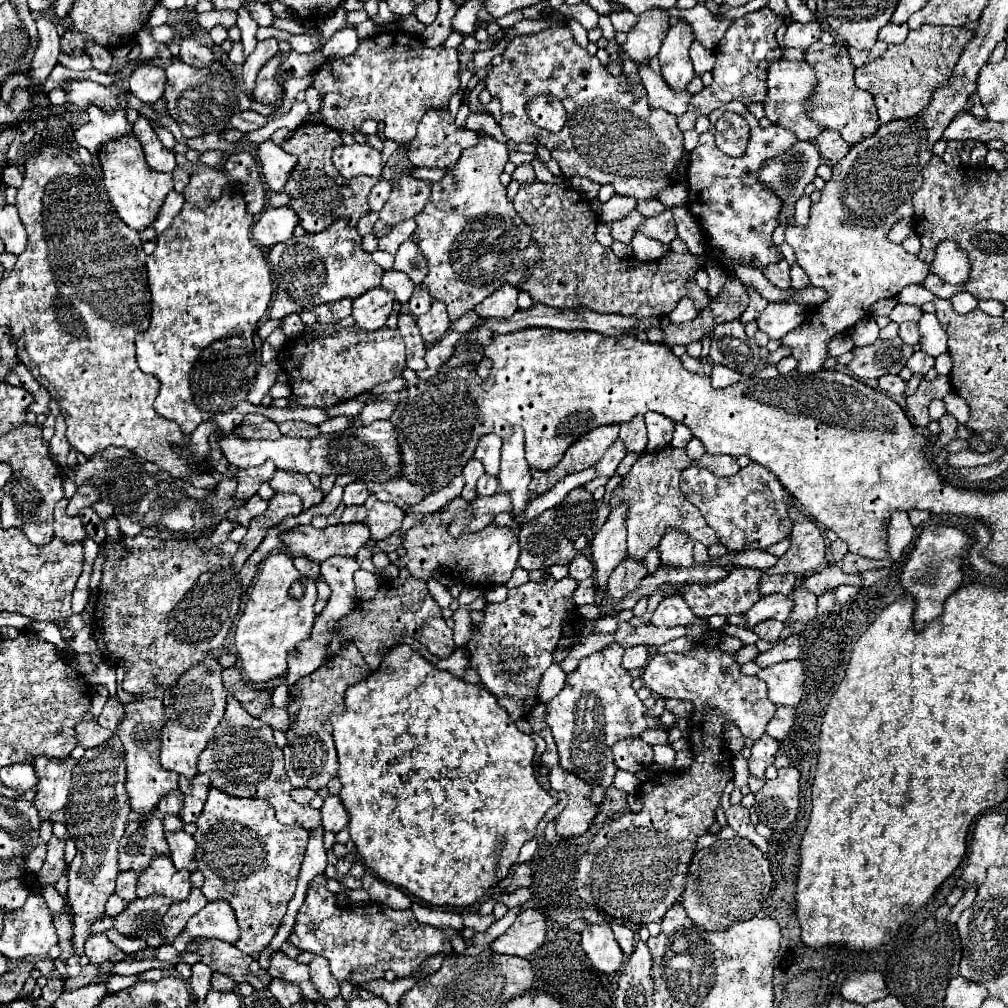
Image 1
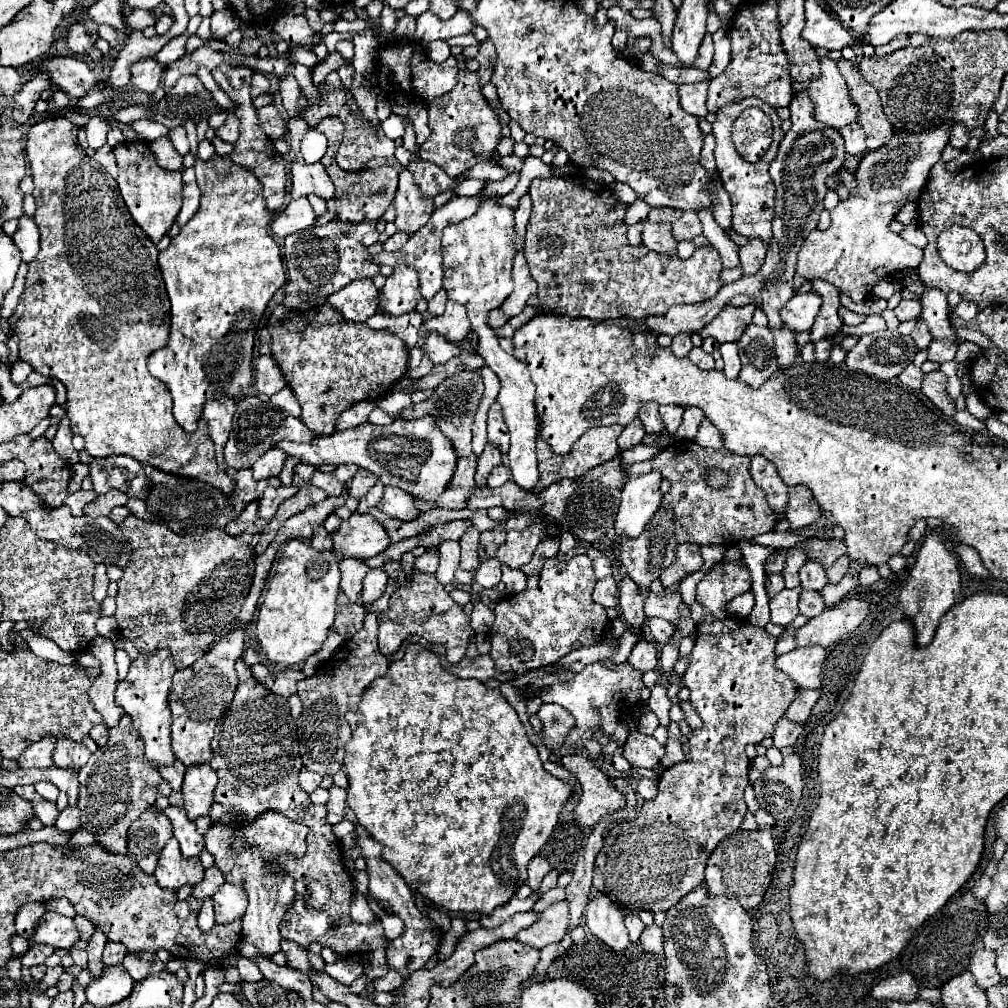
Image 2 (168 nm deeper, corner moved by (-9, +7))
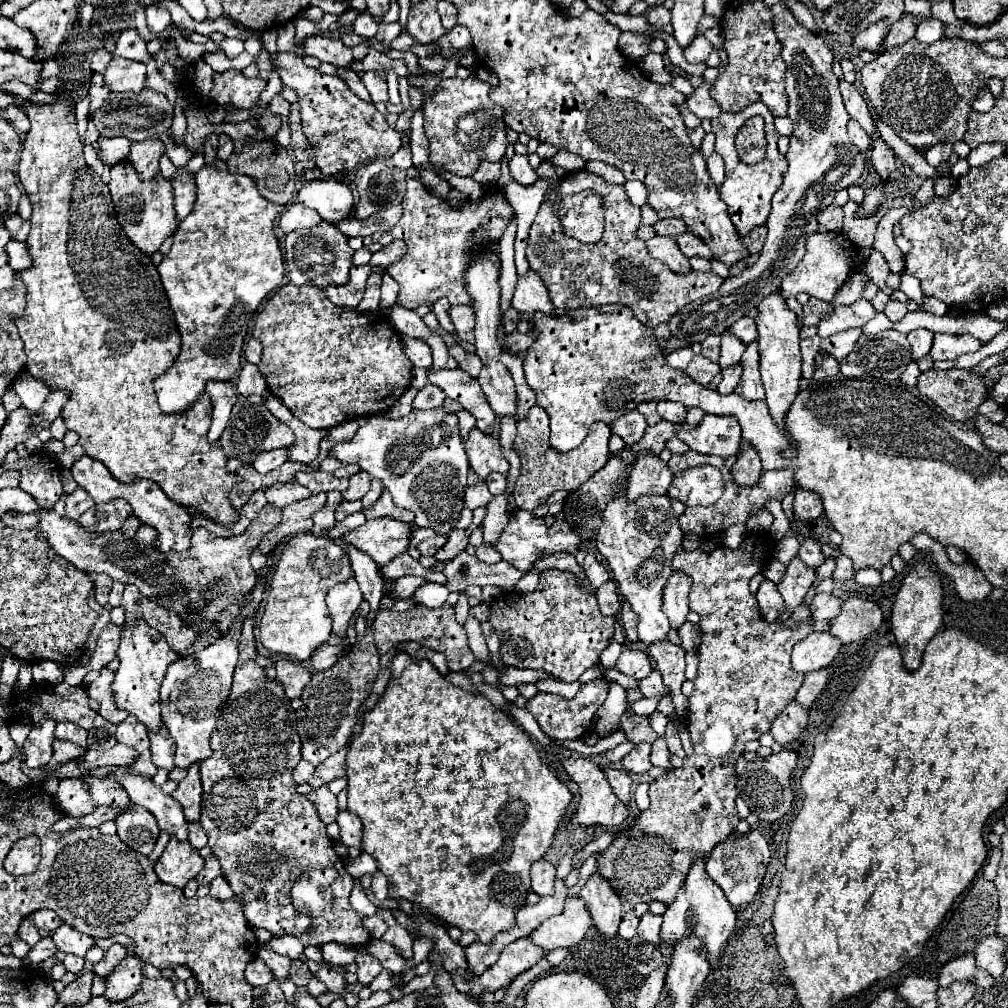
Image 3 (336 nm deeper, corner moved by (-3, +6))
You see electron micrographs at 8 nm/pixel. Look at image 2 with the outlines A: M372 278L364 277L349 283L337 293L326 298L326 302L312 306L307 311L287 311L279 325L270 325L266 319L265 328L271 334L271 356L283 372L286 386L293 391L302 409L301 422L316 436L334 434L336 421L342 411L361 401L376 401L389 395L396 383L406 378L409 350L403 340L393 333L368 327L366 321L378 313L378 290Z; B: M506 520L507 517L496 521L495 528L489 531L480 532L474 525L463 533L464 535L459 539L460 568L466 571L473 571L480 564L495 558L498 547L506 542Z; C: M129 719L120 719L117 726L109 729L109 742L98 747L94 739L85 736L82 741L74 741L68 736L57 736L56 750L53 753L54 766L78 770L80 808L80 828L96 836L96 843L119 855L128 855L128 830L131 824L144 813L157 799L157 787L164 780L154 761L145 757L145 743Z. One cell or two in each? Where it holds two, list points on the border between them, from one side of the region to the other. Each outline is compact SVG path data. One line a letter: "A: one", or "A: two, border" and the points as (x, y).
A: two, border (326, 302), (337, 309), (348, 320), (365, 322)
B: two, border (481, 532), (476, 551), (480, 563)
C: two, border (98, 747), (88, 759), (78, 770)

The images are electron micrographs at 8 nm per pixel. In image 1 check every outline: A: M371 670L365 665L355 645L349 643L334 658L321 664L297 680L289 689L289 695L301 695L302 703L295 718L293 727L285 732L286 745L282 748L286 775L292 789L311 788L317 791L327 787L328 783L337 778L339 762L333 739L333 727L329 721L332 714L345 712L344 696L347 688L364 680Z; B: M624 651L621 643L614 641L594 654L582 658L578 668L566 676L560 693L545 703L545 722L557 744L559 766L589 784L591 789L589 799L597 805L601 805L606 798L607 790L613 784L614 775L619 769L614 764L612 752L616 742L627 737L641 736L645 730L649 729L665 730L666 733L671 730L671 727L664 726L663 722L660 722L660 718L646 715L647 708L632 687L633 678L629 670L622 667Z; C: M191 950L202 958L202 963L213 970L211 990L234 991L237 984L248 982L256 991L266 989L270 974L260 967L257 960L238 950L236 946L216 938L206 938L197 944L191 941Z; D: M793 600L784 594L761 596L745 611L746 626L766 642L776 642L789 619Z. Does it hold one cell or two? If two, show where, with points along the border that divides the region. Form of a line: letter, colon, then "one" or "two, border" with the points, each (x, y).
A: one
B: one
C: two, border (213, 972), (223, 973), (237, 983)
D: two, border (785, 624), (782, 621), (770, 618), (760, 621), (751, 629)

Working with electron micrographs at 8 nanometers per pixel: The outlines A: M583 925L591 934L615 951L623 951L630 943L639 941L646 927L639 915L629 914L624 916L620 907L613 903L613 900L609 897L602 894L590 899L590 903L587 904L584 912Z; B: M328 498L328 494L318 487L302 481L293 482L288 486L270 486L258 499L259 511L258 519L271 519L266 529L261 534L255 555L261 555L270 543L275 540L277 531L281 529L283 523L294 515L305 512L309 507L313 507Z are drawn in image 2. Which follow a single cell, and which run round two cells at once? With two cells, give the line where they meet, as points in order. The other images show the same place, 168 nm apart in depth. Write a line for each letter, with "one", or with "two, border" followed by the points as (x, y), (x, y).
A: two, border (624, 916), (623, 922), (632, 941)
B: two, border (297, 482), (299, 487), (297, 492), (287, 498), (276, 509), (271, 519)

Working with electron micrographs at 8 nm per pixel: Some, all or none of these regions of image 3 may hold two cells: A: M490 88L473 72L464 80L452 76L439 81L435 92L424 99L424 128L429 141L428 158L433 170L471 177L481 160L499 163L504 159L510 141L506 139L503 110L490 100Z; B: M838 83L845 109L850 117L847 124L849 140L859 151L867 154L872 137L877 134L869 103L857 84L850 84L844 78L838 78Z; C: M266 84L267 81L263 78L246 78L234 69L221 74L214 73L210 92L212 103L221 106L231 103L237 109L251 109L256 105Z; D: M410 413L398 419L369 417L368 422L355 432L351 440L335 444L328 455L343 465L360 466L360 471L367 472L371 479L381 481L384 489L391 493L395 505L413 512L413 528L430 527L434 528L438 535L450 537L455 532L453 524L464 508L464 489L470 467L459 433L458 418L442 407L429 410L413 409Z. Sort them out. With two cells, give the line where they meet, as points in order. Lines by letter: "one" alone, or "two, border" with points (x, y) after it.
A: one
B: two, border (850, 119), (854, 119), (871, 137)
C: one
D: one

